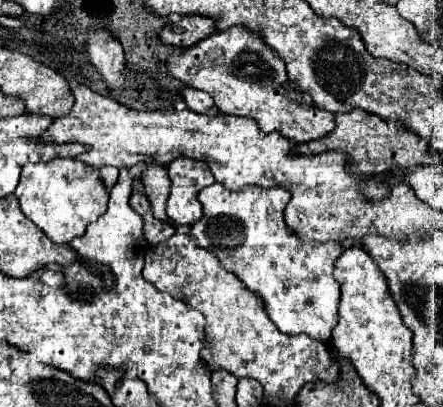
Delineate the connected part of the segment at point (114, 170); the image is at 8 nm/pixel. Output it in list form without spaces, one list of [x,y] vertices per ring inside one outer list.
[[[105,165],[105,167],[101,167],[99,171],[105,187],[108,190],[111,190],[118,180],[119,169],[117,167],[109,167],[109,165]]]

